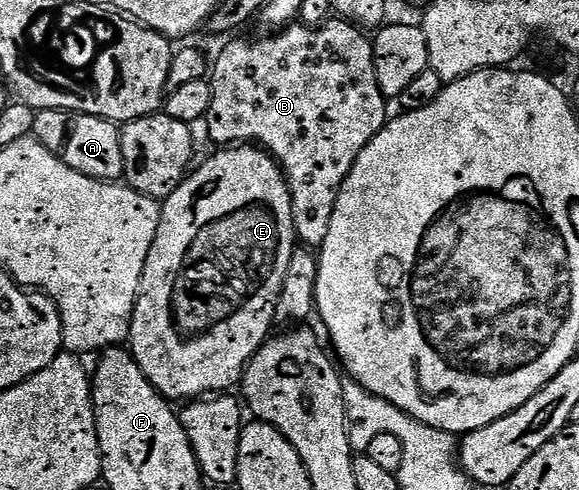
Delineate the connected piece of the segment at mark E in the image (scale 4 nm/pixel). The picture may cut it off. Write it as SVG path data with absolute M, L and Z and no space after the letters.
M228 145L217 151L220 152L210 156L200 168L197 166L184 182L163 200L158 233L146 257L144 276L140 282L140 296L136 298L136 309L132 314L131 353L136 359L136 364L142 369L142 373L169 401L177 401L176 399L195 401L201 397L211 396L213 393L228 393L233 390L232 386L235 383L237 386L243 380L244 369L248 362L270 338L268 330L276 323L278 297L282 293L282 285L286 281L292 256L298 250L296 221L292 215L292 190L279 162L259 145Z

